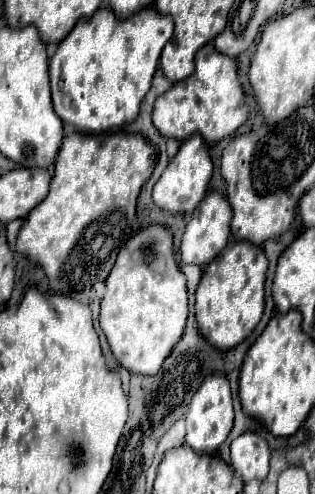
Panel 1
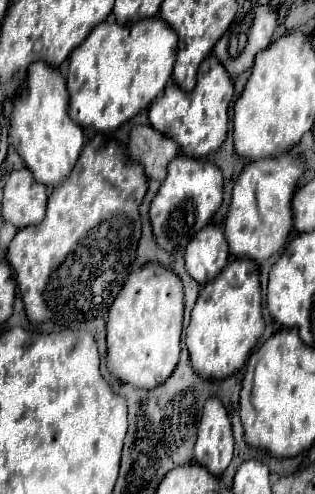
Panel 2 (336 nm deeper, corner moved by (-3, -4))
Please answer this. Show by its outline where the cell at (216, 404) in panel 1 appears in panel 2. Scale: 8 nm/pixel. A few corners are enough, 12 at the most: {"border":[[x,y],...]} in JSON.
{"border":[[205,402],[195,442],[197,464],[221,476],[233,458],[229,414]]}

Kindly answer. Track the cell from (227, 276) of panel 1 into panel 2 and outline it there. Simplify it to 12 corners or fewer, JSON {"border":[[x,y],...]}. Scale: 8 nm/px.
{"border":[[231,260],[201,288],[191,366],[239,372],[265,332],[259,268]]}

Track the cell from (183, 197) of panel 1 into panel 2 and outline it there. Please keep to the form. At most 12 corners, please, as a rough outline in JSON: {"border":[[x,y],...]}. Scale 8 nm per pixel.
{"border":[[169,162],[149,208],[157,244],[185,248],[223,202],[213,162]]}

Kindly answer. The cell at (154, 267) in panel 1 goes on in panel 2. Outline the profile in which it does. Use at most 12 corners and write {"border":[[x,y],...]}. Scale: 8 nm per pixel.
{"border":[[133,272],[107,316],[107,368],[157,388],[179,362],[183,284]]}

